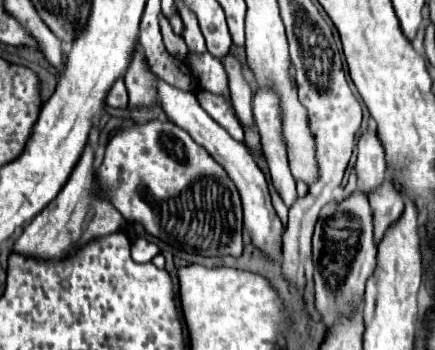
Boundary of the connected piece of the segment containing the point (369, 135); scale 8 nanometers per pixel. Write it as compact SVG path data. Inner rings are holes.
M370 123L358 137L358 161L354 169L358 175L358 189L366 193L386 179L386 153L374 123Z

